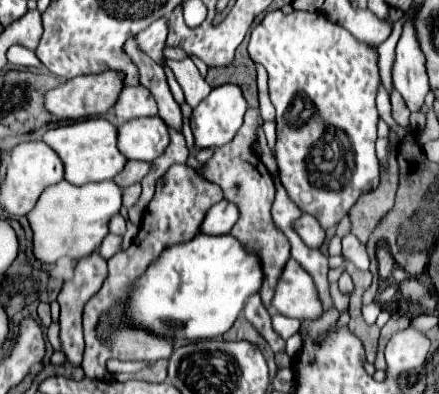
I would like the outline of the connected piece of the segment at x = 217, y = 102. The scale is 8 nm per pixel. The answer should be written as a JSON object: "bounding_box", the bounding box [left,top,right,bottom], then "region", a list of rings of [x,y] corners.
{"bounding_box":[191,84,247,150],"region":[[[227,84],[227,86],[213,88],[211,94],[205,100],[201,100],[201,104],[193,108],[193,114],[191,114],[191,130],[195,138],[195,148],[197,150],[219,148],[231,142],[243,124],[245,110],[247,110],[247,102],[243,98],[243,92],[239,92],[239,86]]]}

